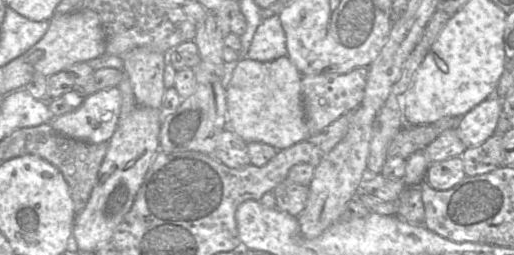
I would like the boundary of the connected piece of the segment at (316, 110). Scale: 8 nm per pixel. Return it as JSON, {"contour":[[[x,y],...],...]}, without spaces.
{"contour":[[[358,67],[344,74],[302,75],[303,106],[309,135],[321,132],[344,113],[358,107],[364,97],[367,75],[368,67]]]}

